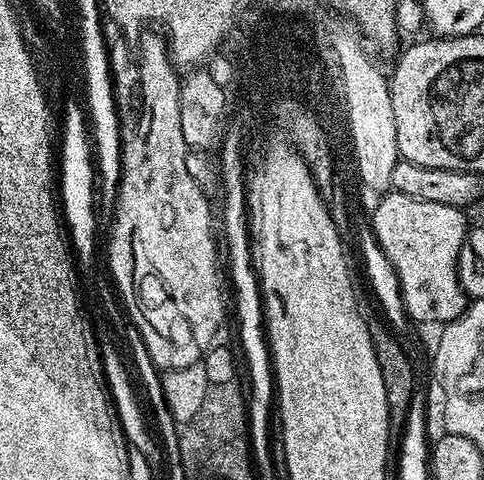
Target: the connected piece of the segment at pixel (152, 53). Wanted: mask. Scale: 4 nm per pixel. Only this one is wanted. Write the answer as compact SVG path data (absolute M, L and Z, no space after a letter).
M143 34L141 38L137 40L138 43L138 75L126 75L122 79L122 85L120 81L120 87L126 91L134 91L138 87L138 91L142 94L142 104L134 103L134 99L130 95L119 94L117 96L117 106L118 106L118 117L119 125L121 127L121 140L122 140L122 155L121 155L121 179L118 183L118 194L117 194L117 206L114 208L114 215L112 218L112 228L114 227L114 232L108 236L108 243L114 246L114 271L117 271L118 279L121 280L122 289L125 291L126 299L128 300L128 313L130 314L130 320L134 323L136 330L141 333L141 335L215 335L219 334L220 329L218 326L222 323L222 283L218 280L218 251L214 248L214 231L216 235L216 227L210 224L210 207L212 207L211 200L207 199L205 193L200 189L200 185L196 185L196 181L192 181L192 177L188 173L188 161L186 160L187 146L184 141L184 133L180 129L180 75L179 72L174 72L176 70L175 64L172 62L172 56L168 50L168 43L161 34L158 35L146 35Z

